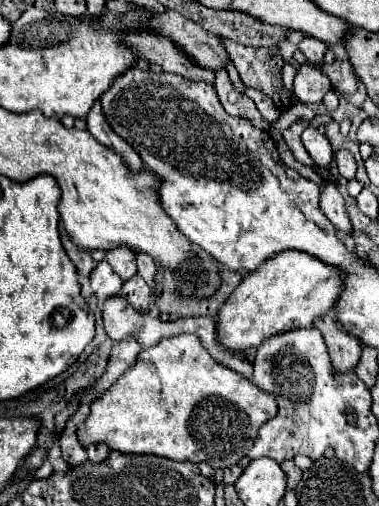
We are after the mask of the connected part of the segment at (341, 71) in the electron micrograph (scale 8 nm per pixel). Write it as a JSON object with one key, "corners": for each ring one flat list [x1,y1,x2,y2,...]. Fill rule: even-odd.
{"corners":[[336,60,332,64,322,64,322,72,330,78,332,88,340,94,354,94,356,92,356,74,348,60]]}

